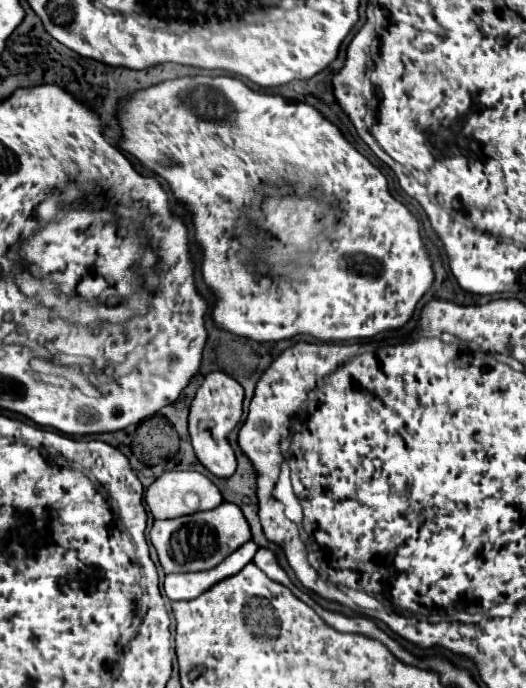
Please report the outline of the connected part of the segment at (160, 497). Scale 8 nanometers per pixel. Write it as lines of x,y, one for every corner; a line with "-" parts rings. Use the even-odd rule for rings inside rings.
164,472
146,490
144,500
146,500
150,512
154,514
156,520
168,520
168,518
188,516
188,514
194,514
194,512
200,512
200,510
212,510
212,508
222,504
222,494
200,472

